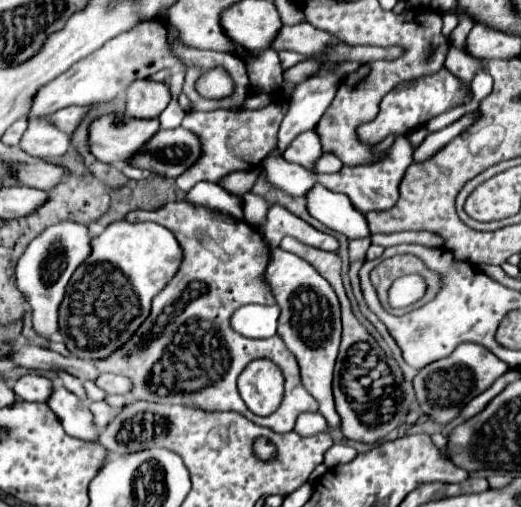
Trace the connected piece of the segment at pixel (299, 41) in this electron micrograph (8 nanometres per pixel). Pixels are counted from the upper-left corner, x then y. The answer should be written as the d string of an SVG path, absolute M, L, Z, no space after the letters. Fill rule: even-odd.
M300 23L300 25L284 25L276 43L272 45L272 49L282 51L282 49L290 49L296 53L304 53L304 55L316 55L320 51L324 51L326 47L332 47L334 43L340 43L340 39L328 31L316 29L310 23Z

